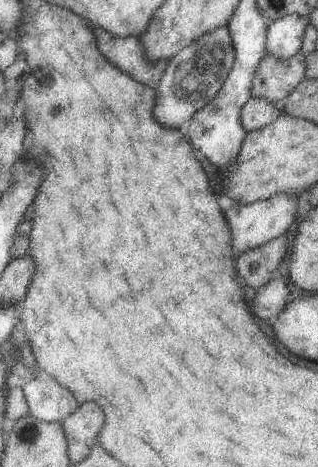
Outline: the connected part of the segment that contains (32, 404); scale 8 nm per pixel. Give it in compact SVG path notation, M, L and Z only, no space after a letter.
M48 375L26 381L26 385L22 387L22 395L28 405L28 415L38 421L62 423L62 419L76 409L76 401L70 391Z

